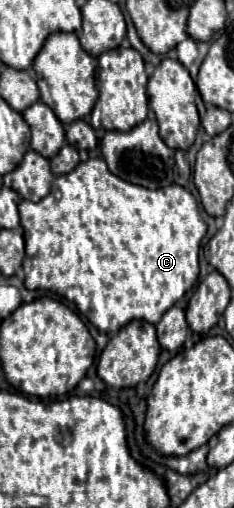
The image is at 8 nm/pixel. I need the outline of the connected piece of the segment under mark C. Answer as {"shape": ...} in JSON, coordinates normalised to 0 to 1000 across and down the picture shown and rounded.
{"shape":[[[385,311],[376,319],[342,319],[291,346],[248,346],[231,354],[222,378],[179,390],[171,398],[128,398],[128,394],[94,394],[77,404],[85,423],[85,445],[103,461],[107,476],[107,508],[94,528],[107,537],[103,563],[120,571],[214,571],[239,575],[265,587],[282,587],[291,594],[325,598],[325,606],[376,626],[376,634],[393,642],[410,642],[427,654],[444,657],[487,657],[504,654],[521,642],[538,642],[556,630],[615,630],[641,638],[667,638],[692,618],[735,606],[761,591],[786,587],[786,579],[838,559],[846,547],[846,496],[855,496],[855,472],[880,461],[880,441],[855,429],[846,417],[846,402],[829,394],[829,386],[778,370],[778,366],[709,366],[709,370],[675,370],[675,374],[632,374],[607,366],[573,366],[556,358],[530,358],[521,350],[470,343],[470,335],[453,331],[453,319],[436,311]]]}

